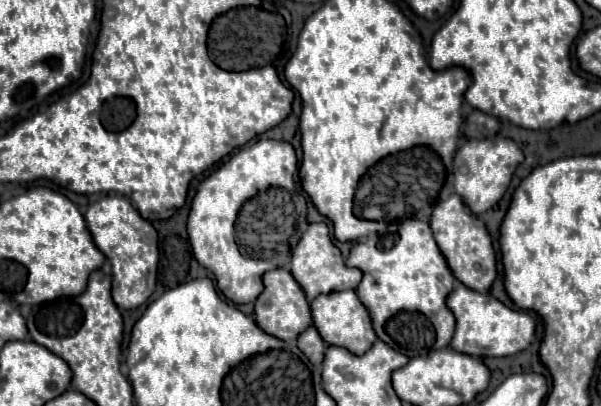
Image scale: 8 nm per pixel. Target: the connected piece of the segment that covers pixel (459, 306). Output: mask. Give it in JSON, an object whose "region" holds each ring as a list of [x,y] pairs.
{"region":[[[457,283],[453,293],[447,297],[447,307],[457,319],[457,329],[451,341],[451,347],[459,353],[477,355],[477,357],[505,357],[515,355],[527,349],[535,337],[535,317],[527,311],[517,311],[503,305],[489,293],[479,293],[463,283]]]}

